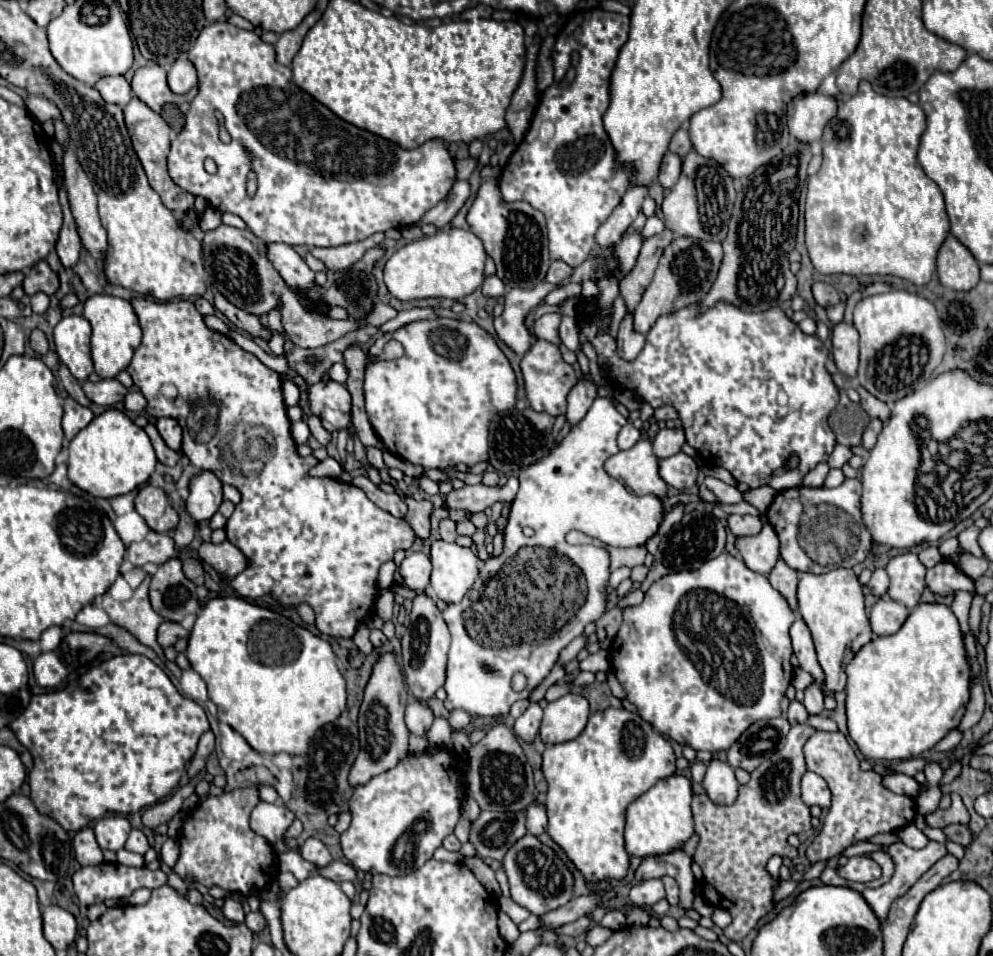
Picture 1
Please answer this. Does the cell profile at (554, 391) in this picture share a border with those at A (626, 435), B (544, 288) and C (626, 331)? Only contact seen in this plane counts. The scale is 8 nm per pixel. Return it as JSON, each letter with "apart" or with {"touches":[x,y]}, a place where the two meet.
{"A":"apart","B":{"touches":[530,347]},"C":"apart"}

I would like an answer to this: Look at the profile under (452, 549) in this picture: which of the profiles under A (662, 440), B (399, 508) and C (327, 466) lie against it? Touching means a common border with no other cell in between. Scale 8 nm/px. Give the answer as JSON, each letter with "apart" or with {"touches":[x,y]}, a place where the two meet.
{"A":"apart","B":"apart","C":"apart"}

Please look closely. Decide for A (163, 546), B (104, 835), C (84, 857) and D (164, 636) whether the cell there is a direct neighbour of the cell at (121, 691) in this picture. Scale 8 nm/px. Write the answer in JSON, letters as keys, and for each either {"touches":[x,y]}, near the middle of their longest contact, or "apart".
{"A":"apart","B":{"touches":[107,814]},"C":{"touches":[81,828]},"D":"apart"}

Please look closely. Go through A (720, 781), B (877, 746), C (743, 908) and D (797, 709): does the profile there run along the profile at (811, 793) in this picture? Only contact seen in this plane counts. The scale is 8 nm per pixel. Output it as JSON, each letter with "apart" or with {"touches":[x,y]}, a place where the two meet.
{"A":"apart","B":"apart","C":{"touches":[800,792]},"D":"apart"}

